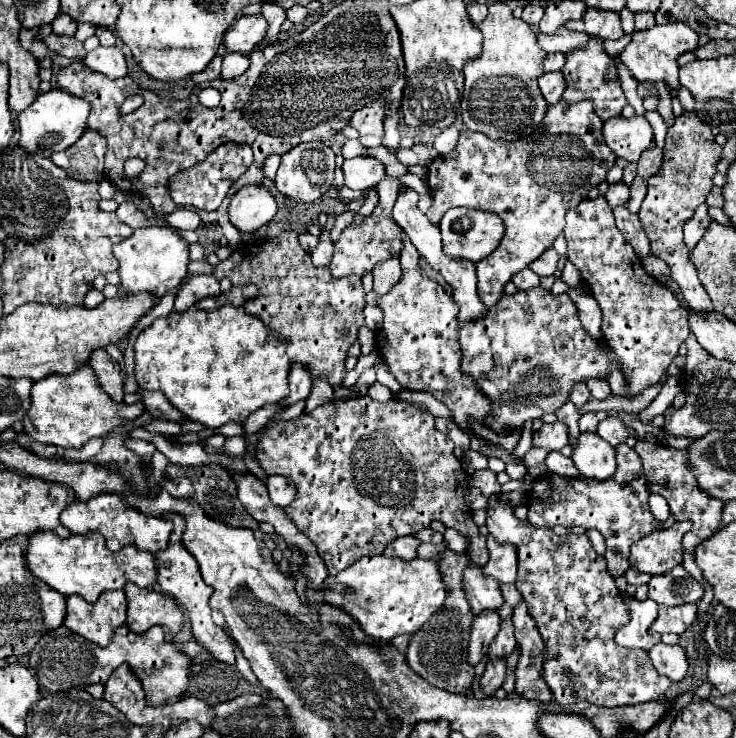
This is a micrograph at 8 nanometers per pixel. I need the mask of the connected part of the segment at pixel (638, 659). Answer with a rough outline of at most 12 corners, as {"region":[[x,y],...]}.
{"region":[[515,517],[517,589],[549,649],[555,701],[657,701],[671,679],[619,647],[627,607],[587,535]]}

